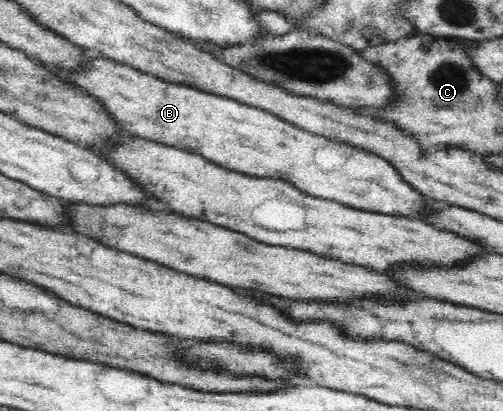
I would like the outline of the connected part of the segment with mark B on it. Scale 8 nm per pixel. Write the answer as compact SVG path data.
M86 53L75 70L64 70L58 64L46 64L36 58L34 60L39 67L45 67L47 71L59 75L65 83L75 85L93 99L97 99L105 107L107 117L111 117L121 130L137 137L190 151L232 172L287 181L310 196L336 201L363 211L415 218L415 215L423 213L426 208L427 198L413 189L388 160L297 128L263 109L225 96L220 97L186 84L145 74L136 68L116 63L99 54L87 55Z

